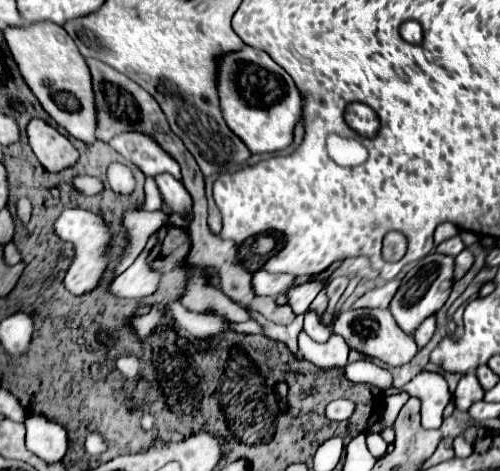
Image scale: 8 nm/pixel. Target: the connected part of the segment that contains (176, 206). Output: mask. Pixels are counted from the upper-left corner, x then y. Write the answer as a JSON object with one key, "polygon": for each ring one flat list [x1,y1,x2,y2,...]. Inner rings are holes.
{"polygon":[[158,174,156,182,158,182,160,194,162,194,166,206,170,208,170,214,182,214,186,218,186,222,190,224,194,220,192,198,190,198,190,194,186,194,182,182,170,174]]}

